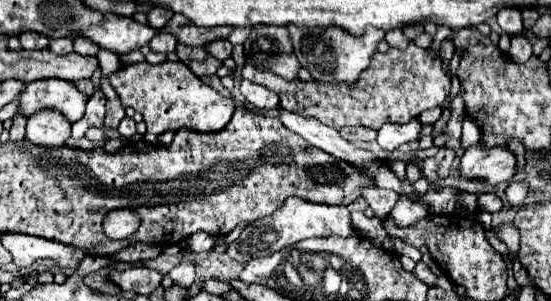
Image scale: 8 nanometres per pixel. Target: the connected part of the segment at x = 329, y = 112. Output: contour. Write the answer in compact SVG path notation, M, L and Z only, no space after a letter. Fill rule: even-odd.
M409 42L405 50L389 48L385 54L375 52L369 68L361 72L361 78L353 86L337 82L323 84L317 80L287 82L285 78L277 78L277 74L273 74L271 70L261 72L249 64L243 66L243 78L263 84L275 94L279 94L281 108L297 112L301 116L317 118L319 122L335 130L343 126L367 126L379 130L385 122L405 124L415 116L419 116L421 112L441 106L451 92L451 78L445 70L443 60L431 54L429 50L415 46L413 42Z

